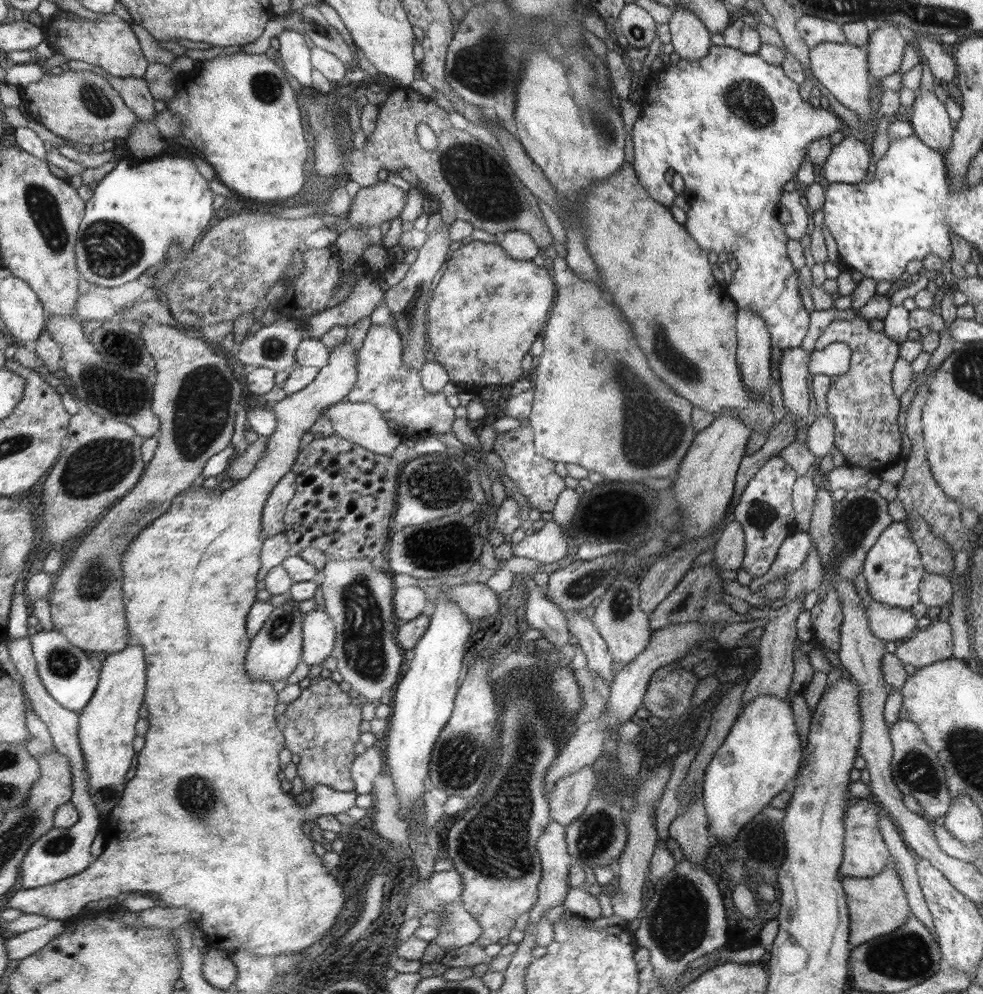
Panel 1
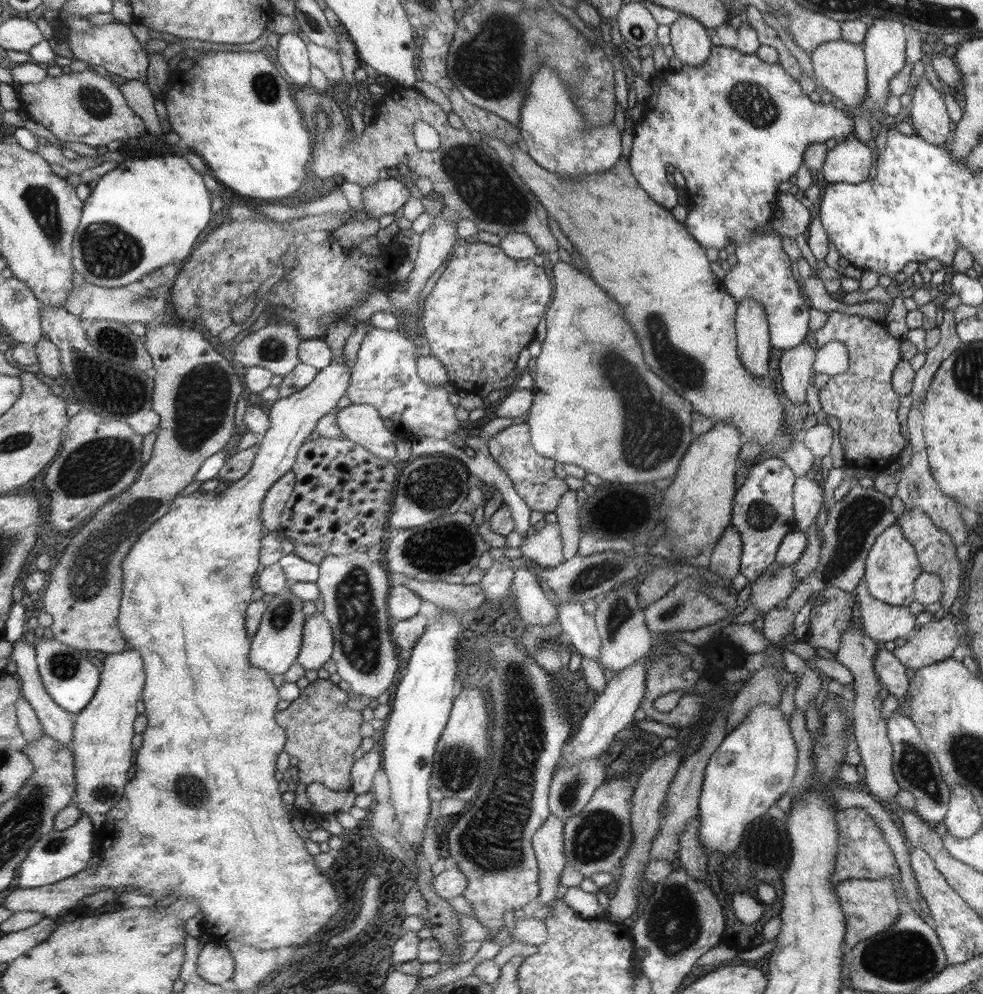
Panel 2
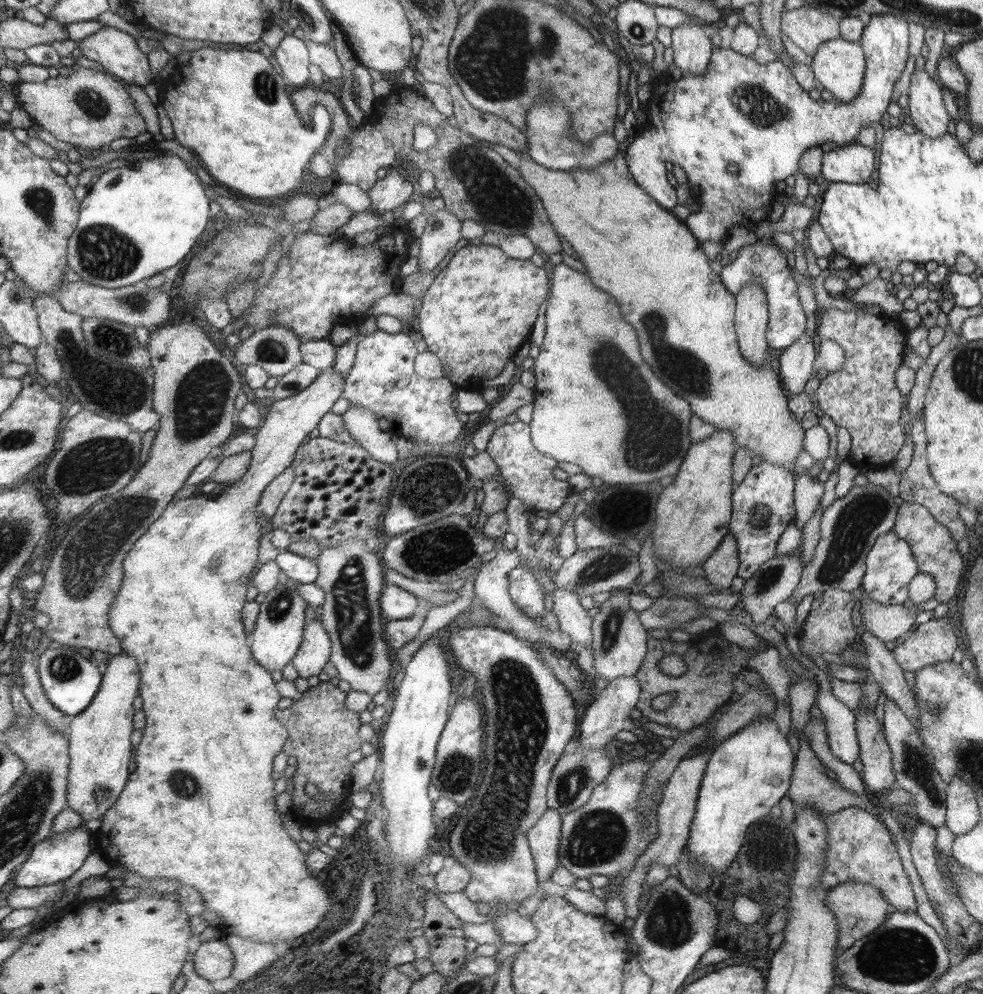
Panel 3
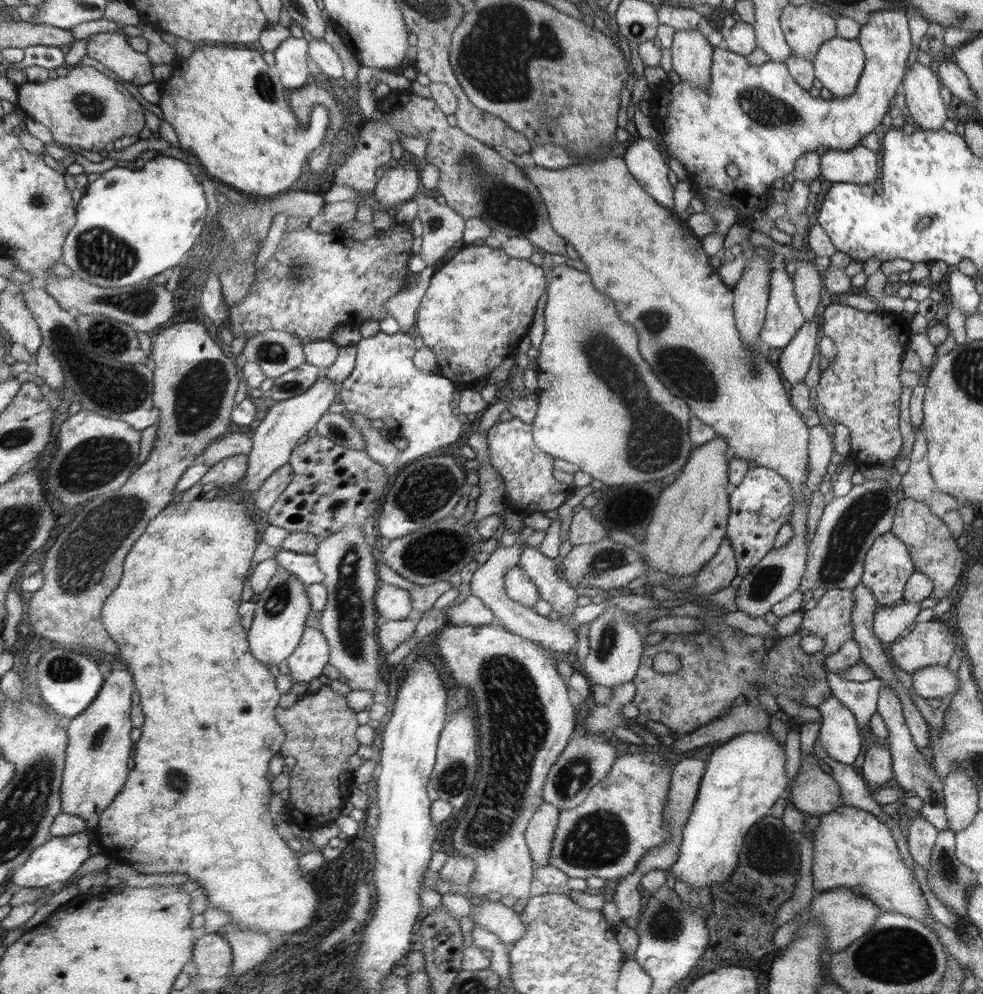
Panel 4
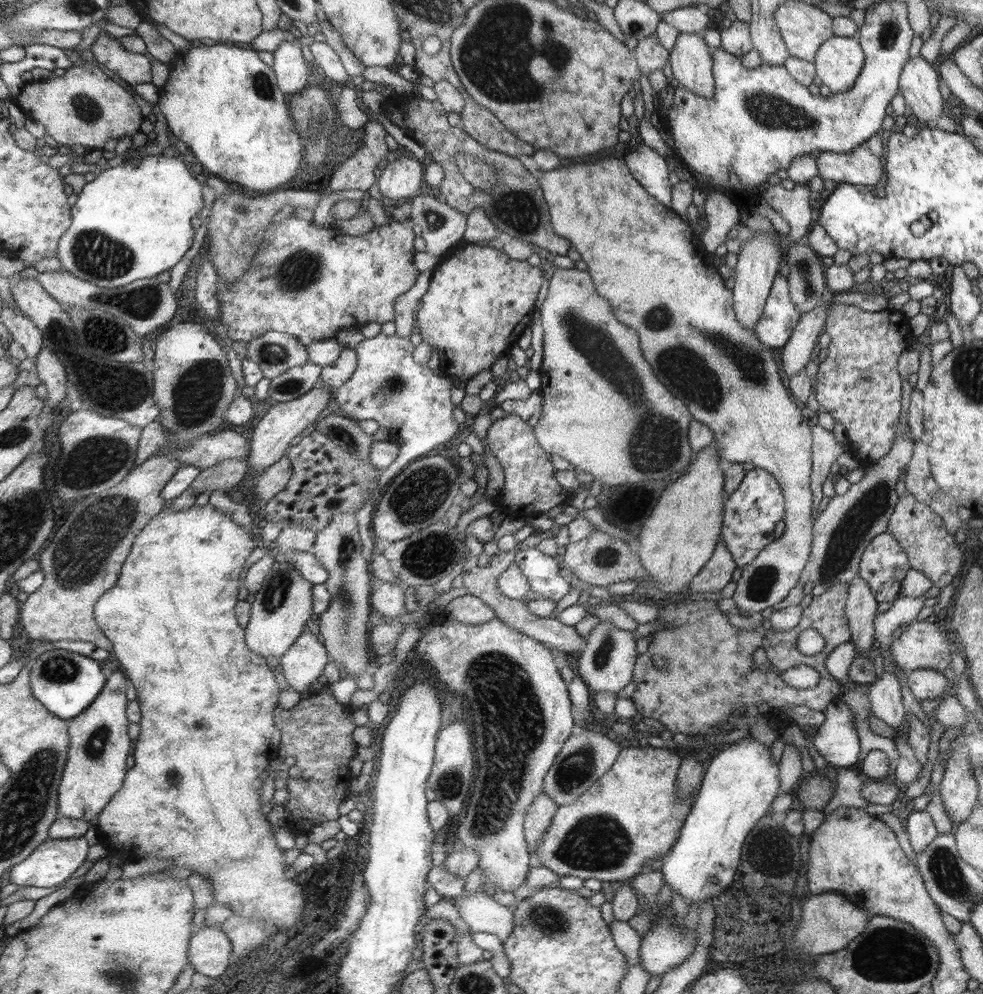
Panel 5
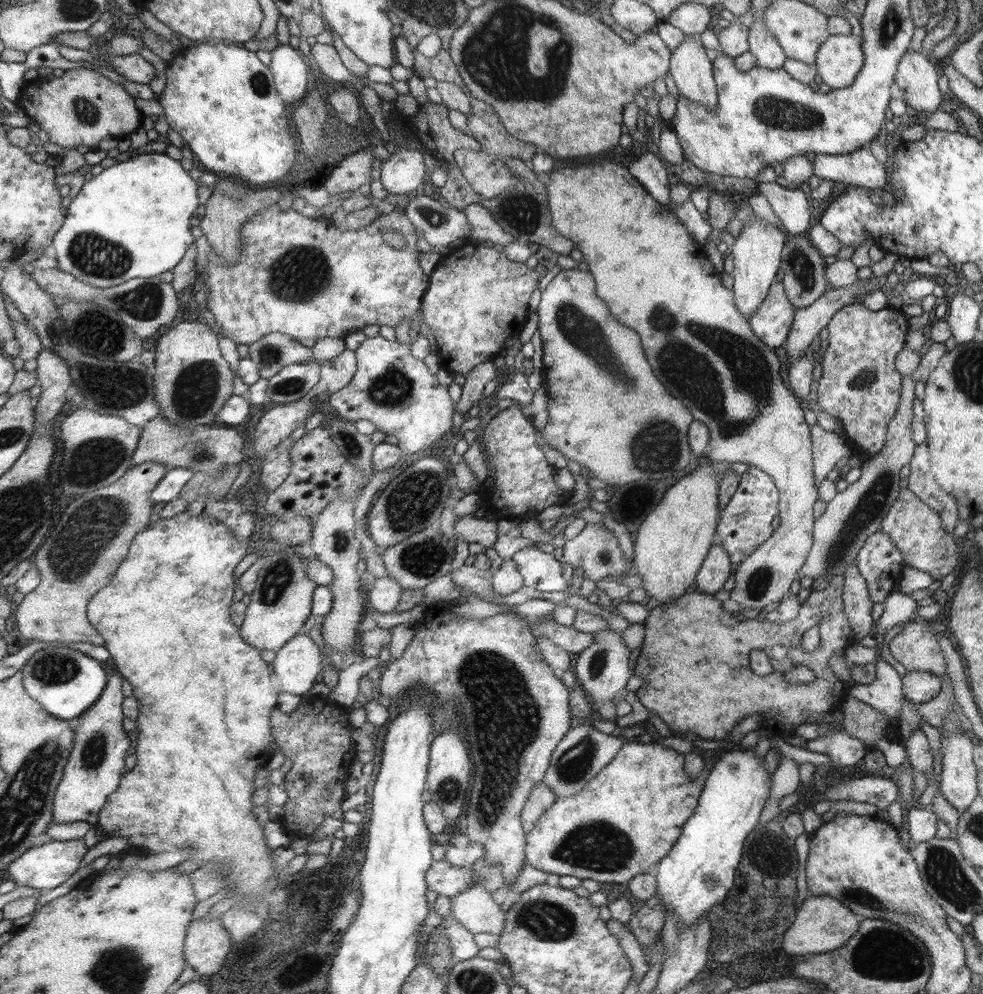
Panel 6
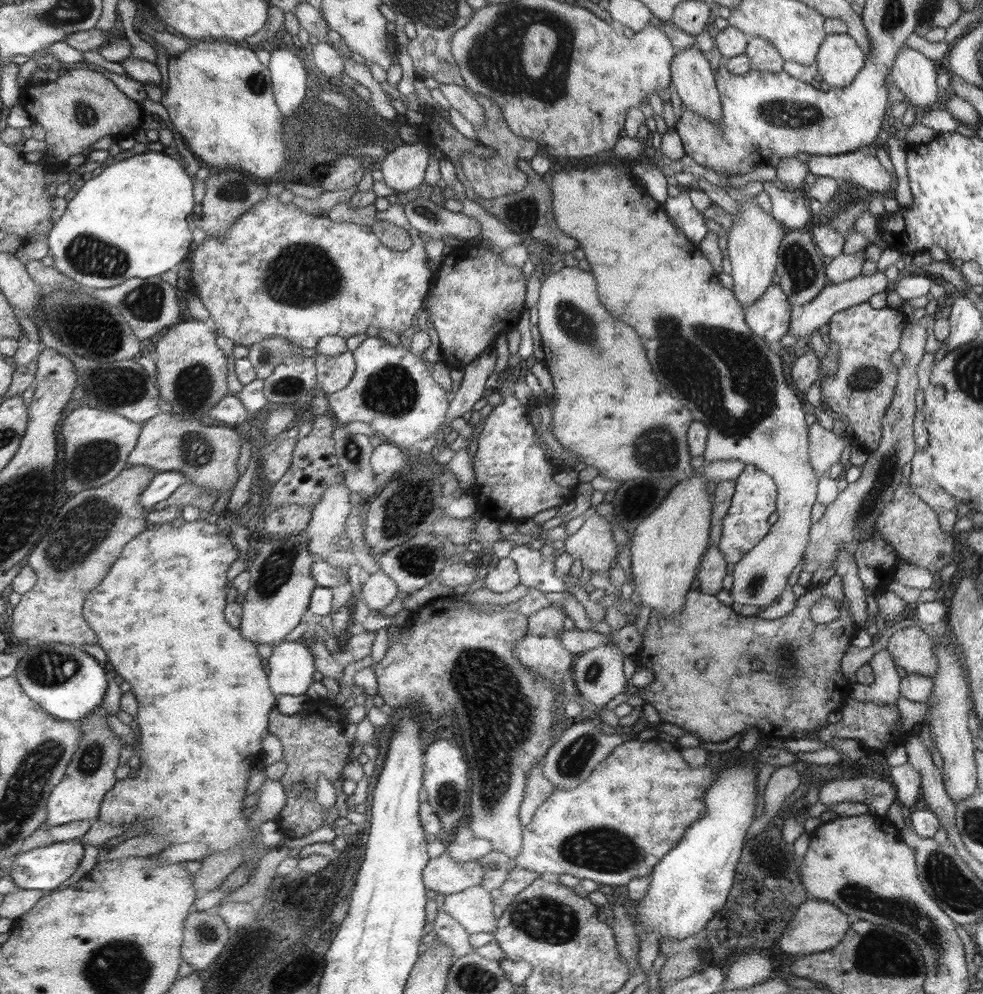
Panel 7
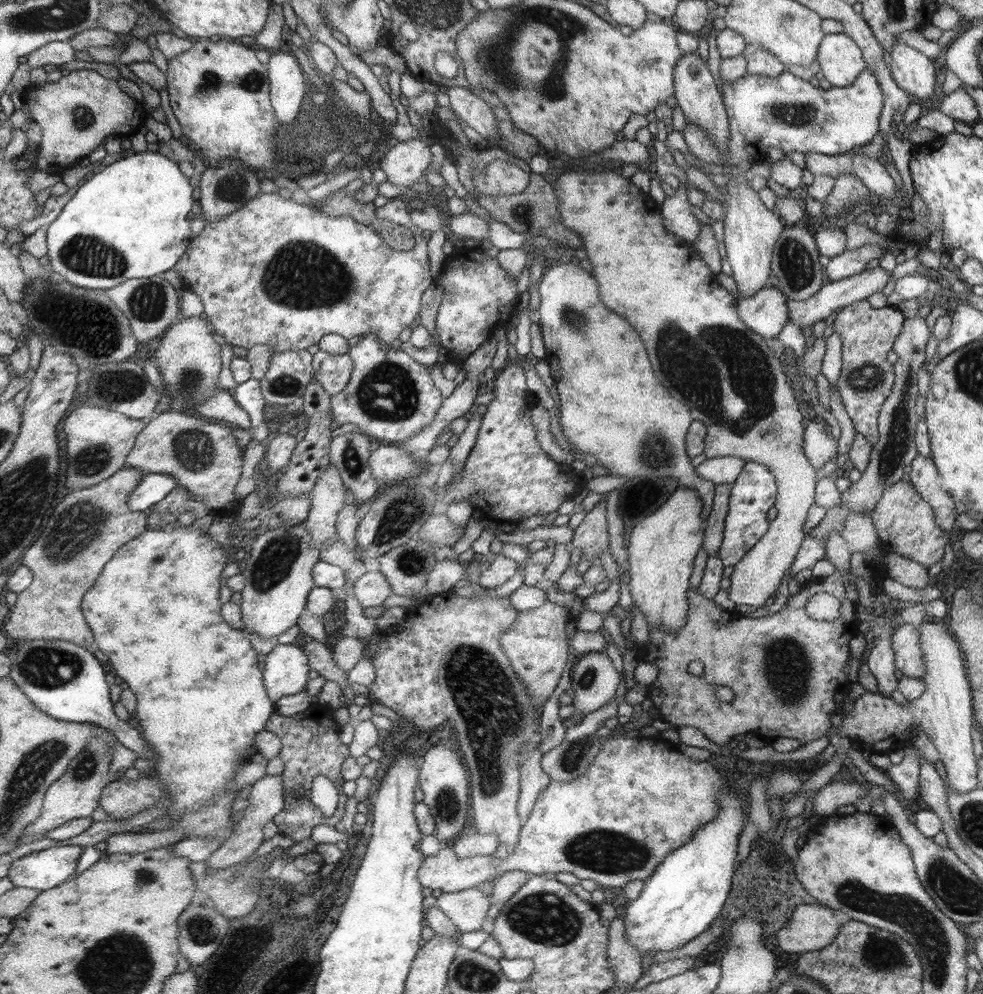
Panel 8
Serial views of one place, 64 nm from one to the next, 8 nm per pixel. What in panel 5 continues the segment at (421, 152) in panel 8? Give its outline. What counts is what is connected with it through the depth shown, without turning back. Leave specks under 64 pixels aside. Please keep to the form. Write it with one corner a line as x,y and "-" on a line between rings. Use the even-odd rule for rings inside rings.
397,156
394,163
385,162
375,178
375,194
388,200
409,201
418,194
423,165
416,157

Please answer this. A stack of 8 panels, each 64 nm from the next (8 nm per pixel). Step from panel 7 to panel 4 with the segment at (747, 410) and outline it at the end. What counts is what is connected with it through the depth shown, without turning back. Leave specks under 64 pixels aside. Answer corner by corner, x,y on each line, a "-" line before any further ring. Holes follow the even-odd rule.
608,157
604,161
592,163
592,165
573,165
568,168
552,170
540,168
538,165
525,166
524,172
527,172
527,179
532,181
539,189
541,196
544,197
544,204
547,204
548,212
551,213
551,221
555,226
555,232
564,240
570,242
574,250
578,252
580,260
586,264
586,271
591,275
591,280
601,293
608,295
613,301
616,302
616,308
620,308
624,312
624,320
630,320
628,324
636,324
634,328
640,328
640,352
644,354
644,360
648,360
648,364
654,370
654,373
672,393
677,397
687,401
691,407
691,412
694,416
698,417
704,424
714,429
716,437
726,438
726,442
732,446
734,458
742,458
755,466
764,466
770,468
774,472
780,473
786,477
792,488
792,502
794,502
795,510
791,518
792,528
794,529
795,536
791,541
782,548
773,548
764,559
760,561
754,571
748,573
748,576
743,577
742,584
737,587
736,604
739,610
744,610
753,616
764,617
772,610
774,604
782,602
784,598
788,598
792,592
799,590
800,583
803,580
804,572
807,571
807,558
810,542
807,542
807,508
808,505
804,503
804,495
802,490
806,488
806,478
808,476
808,426
802,422
800,412
798,412
793,404
788,400
786,388
782,384
782,375
778,374
778,370
774,372
774,366
770,362
764,360
754,360
754,352
752,350
744,350
742,337
739,336
739,329
734,326
734,309
735,309
735,295
732,294
733,290
728,290
724,286
724,282
720,278
710,278
714,274
714,267
710,266
707,252
702,250
700,240
696,242
696,236
688,227
687,221
682,219
673,209
668,209
661,205
659,201
652,197
632,176
630,169
627,167
626,160
620,157

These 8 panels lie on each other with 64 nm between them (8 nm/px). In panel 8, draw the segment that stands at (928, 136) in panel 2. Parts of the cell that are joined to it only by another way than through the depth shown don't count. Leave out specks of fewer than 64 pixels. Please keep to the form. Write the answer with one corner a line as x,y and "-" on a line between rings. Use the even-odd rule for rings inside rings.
902,41
893,46
887,59
888,69
896,85
915,102
929,105
928,98
934,96
936,86
936,68
932,60

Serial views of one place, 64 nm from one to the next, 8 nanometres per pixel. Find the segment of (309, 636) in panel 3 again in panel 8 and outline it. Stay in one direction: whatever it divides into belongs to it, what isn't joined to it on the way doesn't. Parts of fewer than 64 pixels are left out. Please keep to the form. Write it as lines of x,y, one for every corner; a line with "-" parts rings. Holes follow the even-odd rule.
279,644
264,656
265,684
272,700
304,692
310,665
302,644

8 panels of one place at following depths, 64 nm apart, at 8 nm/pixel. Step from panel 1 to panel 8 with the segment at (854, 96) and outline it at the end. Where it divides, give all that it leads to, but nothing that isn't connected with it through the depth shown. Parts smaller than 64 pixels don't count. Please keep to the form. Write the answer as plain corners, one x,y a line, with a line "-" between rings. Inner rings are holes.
826,34
823,42
819,46
818,64
824,74
824,78
830,82
832,87
846,88
854,84
859,74
867,68
867,63
863,59
863,51
852,40
852,37
846,34

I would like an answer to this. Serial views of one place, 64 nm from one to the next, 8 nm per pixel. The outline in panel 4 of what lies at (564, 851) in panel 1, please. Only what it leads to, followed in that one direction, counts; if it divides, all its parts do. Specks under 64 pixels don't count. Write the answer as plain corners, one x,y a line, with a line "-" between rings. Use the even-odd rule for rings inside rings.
543,802
527,828
526,841
536,867
549,865
556,827
559,823
559,811
555,806

